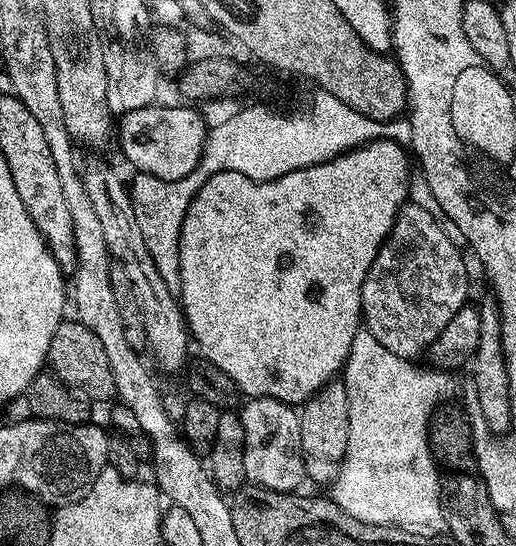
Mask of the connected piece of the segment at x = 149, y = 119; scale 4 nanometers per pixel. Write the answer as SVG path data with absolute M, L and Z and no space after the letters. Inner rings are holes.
M149 106L142 110L127 112L122 117L118 124L120 148L136 172L154 174L154 178L163 180L181 180L198 166L208 137L209 125L204 124L203 118L195 112L195 107L156 107Z

